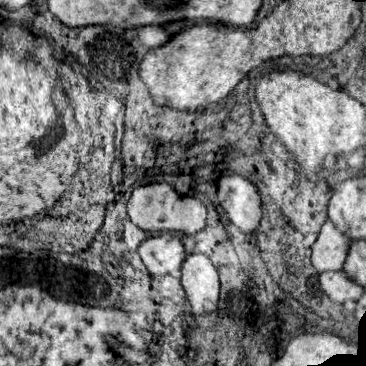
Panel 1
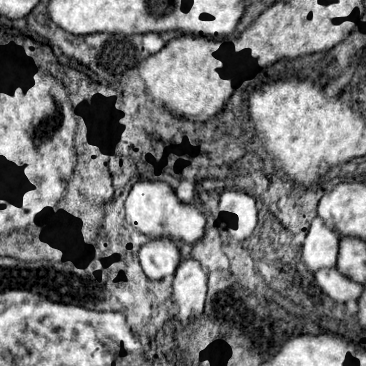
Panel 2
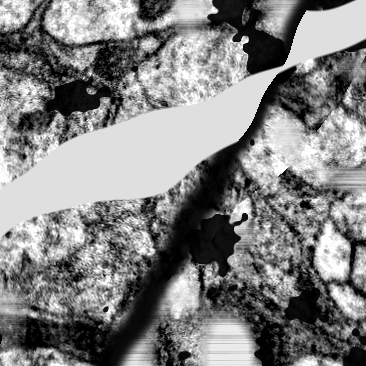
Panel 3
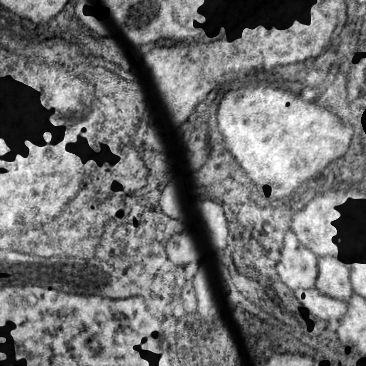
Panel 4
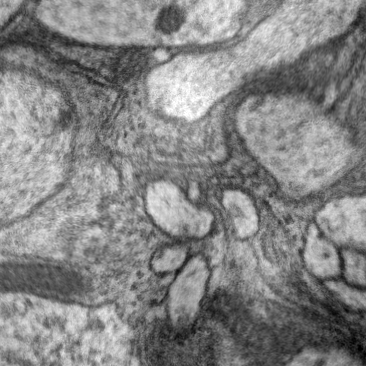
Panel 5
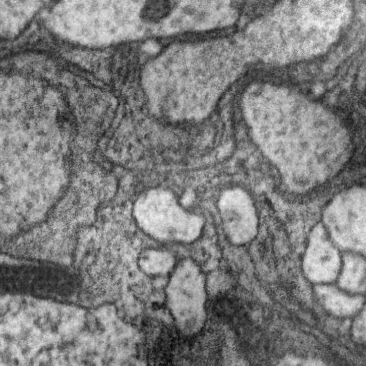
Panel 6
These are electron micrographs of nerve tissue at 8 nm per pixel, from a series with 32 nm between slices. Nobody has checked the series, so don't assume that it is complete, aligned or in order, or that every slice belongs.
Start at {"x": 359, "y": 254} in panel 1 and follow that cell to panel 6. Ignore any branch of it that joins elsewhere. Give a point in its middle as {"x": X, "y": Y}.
{"x": 353, "y": 280}

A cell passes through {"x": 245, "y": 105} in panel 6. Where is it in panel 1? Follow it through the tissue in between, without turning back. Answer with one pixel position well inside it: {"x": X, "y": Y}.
{"x": 308, "y": 115}

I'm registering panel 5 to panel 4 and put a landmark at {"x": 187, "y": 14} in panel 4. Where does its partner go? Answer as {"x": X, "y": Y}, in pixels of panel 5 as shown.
{"x": 209, "y": 21}

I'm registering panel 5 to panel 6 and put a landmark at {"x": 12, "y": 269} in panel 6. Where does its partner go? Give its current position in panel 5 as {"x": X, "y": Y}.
{"x": 1, "y": 264}

